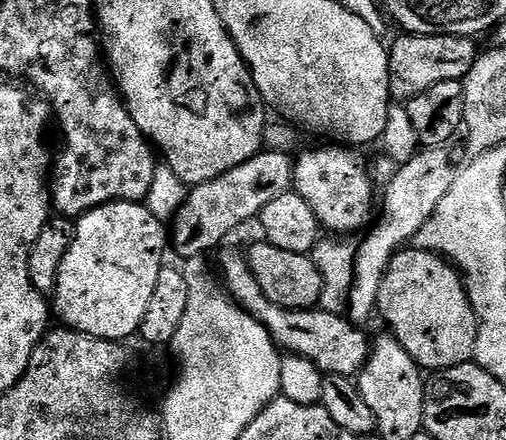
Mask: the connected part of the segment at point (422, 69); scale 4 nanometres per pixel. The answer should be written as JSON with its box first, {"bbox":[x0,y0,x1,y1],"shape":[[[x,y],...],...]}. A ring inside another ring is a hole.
{"bbox":[388,33,479,103],"shape":[[[405,33],[401,35],[394,45],[388,46],[389,51],[389,96],[394,102],[408,103],[413,97],[419,96],[427,87],[435,87],[435,83],[444,81],[464,82],[471,67],[476,63],[479,56],[479,48],[472,36],[456,37],[455,35],[419,35],[418,33]]]}

